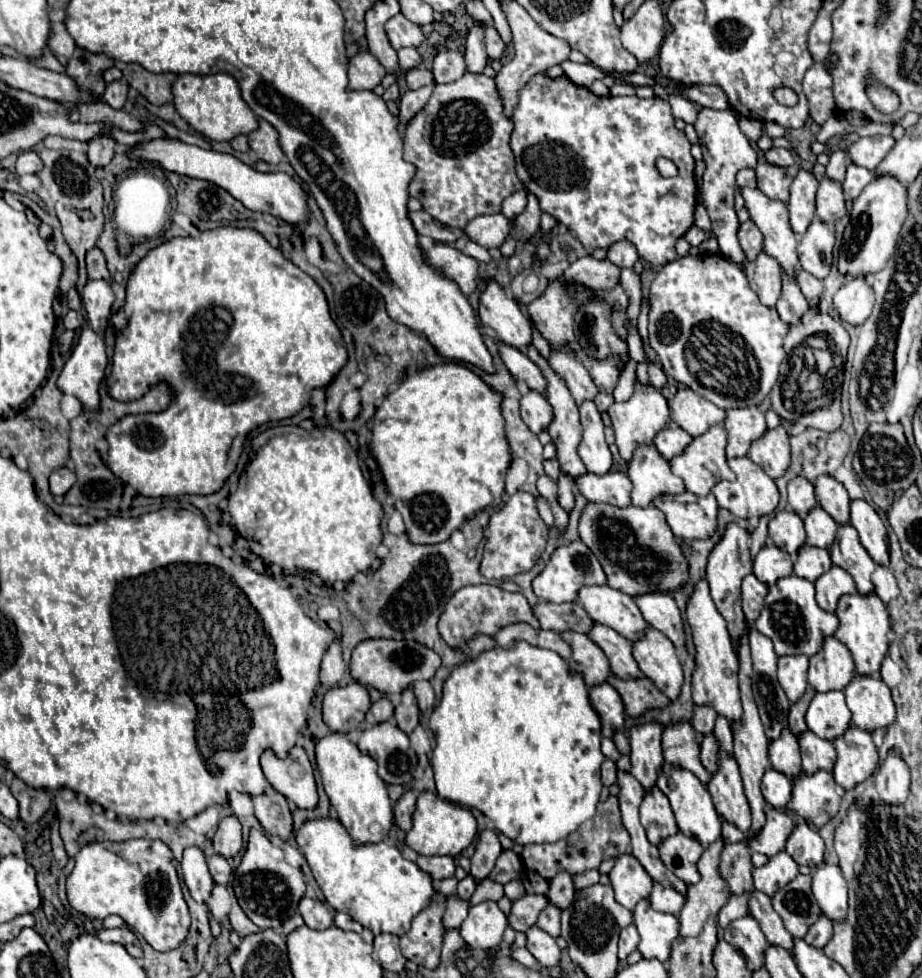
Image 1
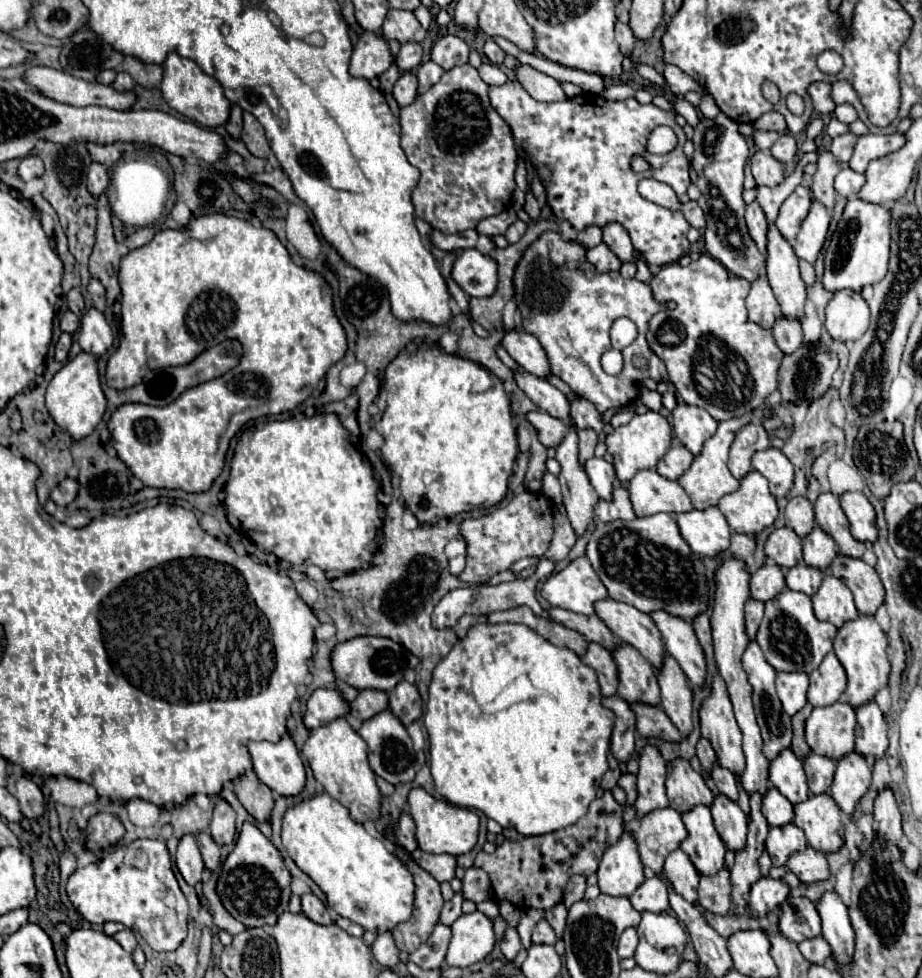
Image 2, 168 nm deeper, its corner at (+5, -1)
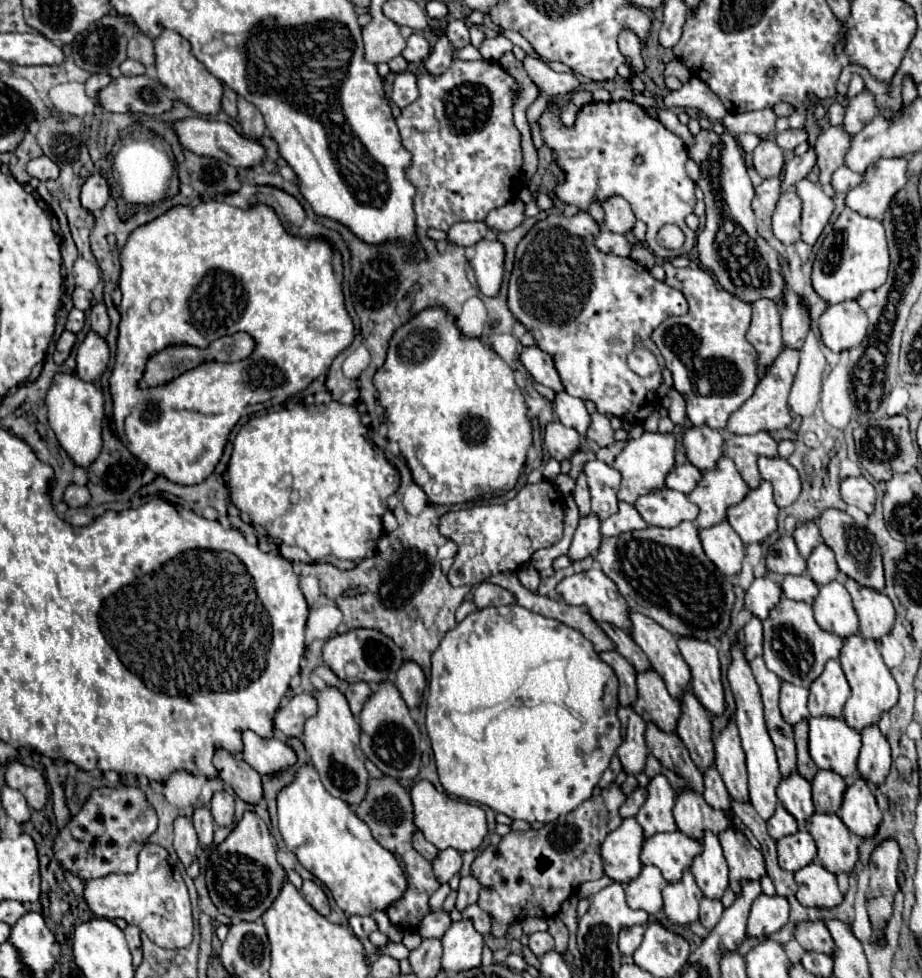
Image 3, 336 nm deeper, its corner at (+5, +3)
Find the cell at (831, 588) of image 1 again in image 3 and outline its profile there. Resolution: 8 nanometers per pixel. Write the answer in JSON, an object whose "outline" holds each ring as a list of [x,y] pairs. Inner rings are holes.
{"outline":[[[832,581],[820,587],[820,595],[816,597],[812,609],[820,629],[836,633],[840,639],[848,639],[858,633],[858,617],[842,583]]]}

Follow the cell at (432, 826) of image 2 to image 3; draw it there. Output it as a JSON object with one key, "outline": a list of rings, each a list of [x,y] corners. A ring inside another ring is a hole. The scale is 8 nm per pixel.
{"outline":[[[426,779],[414,783],[414,787],[410,789],[410,795],[412,795],[412,803],[414,803],[414,823],[416,823],[416,827],[438,849],[452,847],[460,853],[472,851],[472,849],[480,847],[484,837],[488,835],[486,813],[478,805],[452,799],[446,793],[436,791],[436,787]]]}

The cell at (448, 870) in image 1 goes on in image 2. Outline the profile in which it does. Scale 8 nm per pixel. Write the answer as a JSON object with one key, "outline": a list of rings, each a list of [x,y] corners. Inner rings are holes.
{"outline":[[[412,851],[410,857],[414,863],[418,863],[424,871],[428,871],[438,883],[452,881],[454,879],[454,869],[456,869],[456,859],[452,855],[432,855],[426,851]]]}

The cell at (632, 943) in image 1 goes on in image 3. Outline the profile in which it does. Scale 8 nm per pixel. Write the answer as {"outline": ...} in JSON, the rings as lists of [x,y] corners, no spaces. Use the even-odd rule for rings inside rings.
{"outline":[[[636,925],[636,927],[624,927],[622,931],[620,931],[620,941],[618,941],[618,949],[620,949],[620,953],[622,955],[632,955],[638,947],[640,947],[640,943],[642,943],[642,939],[644,939],[644,927],[642,925]]]}

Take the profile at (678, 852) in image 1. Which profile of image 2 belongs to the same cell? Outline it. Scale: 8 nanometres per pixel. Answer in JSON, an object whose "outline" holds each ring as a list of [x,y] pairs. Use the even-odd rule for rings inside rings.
{"outline":[[[676,849],[666,857],[664,875],[672,881],[674,889],[686,901],[692,901],[692,903],[696,901],[696,885],[700,881],[700,873],[696,871],[694,863],[690,861],[690,857],[682,849]]]}

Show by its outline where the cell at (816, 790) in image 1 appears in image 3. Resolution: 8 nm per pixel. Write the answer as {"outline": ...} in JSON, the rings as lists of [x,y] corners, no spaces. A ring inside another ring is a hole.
{"outline":[[[812,815],[808,831],[818,847],[816,863],[820,863],[834,875],[838,873],[850,875],[850,871],[858,863],[858,845],[852,841],[850,831],[840,821],[840,817]]]}

